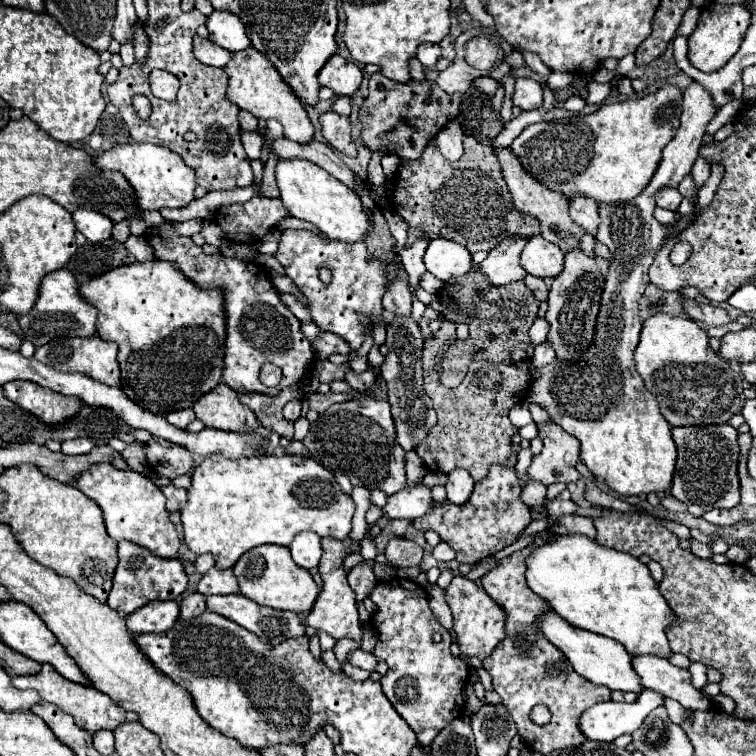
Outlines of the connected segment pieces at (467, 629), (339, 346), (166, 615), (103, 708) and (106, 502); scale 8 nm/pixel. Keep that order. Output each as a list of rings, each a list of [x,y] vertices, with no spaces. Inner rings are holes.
[[[454,576],[446,588],[446,602],[454,614],[454,632],[458,638],[460,652],[466,656],[476,656],[480,660],[488,658],[496,644],[504,638],[504,610],[488,596],[488,592],[466,576]]]
[[[322,332],[318,336],[318,340],[312,344],[312,350],[316,352],[316,358],[324,360],[330,354],[344,354],[344,356],[348,356],[350,354],[350,344],[344,338],[332,334],[332,332]]]
[[[154,602],[138,608],[136,612],[126,616],[128,630],[132,634],[164,634],[168,632],[180,616],[180,604],[172,602]]]
[[[44,664],[42,672],[36,674],[36,676],[18,676],[18,678],[12,678],[12,682],[20,690],[28,690],[28,688],[38,690],[38,694],[42,696],[44,702],[50,702],[50,704],[58,706],[60,710],[64,710],[66,714],[70,714],[74,718],[76,726],[80,726],[82,730],[86,730],[90,734],[96,734],[100,730],[110,730],[112,732],[116,726],[124,724],[124,722],[136,722],[138,720],[136,712],[128,712],[128,710],[116,706],[104,692],[96,690],[94,686],[78,684],[78,682],[72,682],[72,680],[68,682],[50,664]]]
[[[100,464],[90,468],[90,472],[82,474],[78,482],[74,482],[74,486],[100,506],[100,510],[104,512],[108,536],[114,542],[128,540],[150,550],[154,556],[176,558],[180,538],[174,524],[170,522],[162,490],[148,476],[134,470],[118,470],[112,464]]]

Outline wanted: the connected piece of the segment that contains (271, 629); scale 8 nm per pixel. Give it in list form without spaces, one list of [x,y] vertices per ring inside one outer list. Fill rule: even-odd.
[[[230,594],[230,596],[208,596],[206,598],[206,606],[208,610],[216,612],[216,614],[222,614],[226,616],[228,620],[244,626],[246,630],[254,632],[264,644],[270,644],[270,646],[276,646],[284,640],[290,640],[290,638],[298,638],[304,634],[304,626],[300,624],[298,616],[294,612],[284,612],[284,610],[272,610],[268,606],[260,606],[252,600],[248,600],[246,596],[242,594]]]

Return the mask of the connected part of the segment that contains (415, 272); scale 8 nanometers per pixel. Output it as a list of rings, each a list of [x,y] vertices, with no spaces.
[[[416,240],[410,248],[404,248],[400,250],[400,258],[402,258],[402,266],[404,270],[408,272],[408,282],[410,282],[410,288],[416,292],[420,288],[420,278],[422,274],[426,272],[426,266],[422,264],[422,256],[426,252],[426,246],[428,242],[426,240]]]

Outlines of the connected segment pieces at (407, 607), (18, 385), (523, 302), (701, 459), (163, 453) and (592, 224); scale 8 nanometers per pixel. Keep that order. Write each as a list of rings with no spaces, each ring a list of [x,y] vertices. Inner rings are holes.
[[[394,578],[390,582],[378,582],[370,598],[376,604],[376,614],[372,616],[372,624],[378,632],[374,654],[388,664],[388,674],[380,680],[382,690],[394,710],[416,732],[418,742],[430,748],[438,732],[464,712],[462,688],[464,680],[468,680],[468,668],[462,660],[452,656],[448,632],[430,612],[428,596],[422,586],[412,580]],[[436,632],[442,634],[440,642],[432,640]]]
[[[14,380],[2,386],[4,394],[22,406],[24,410],[32,412],[46,424],[58,424],[70,416],[74,416],[82,402],[76,396],[64,396],[60,392],[52,392],[50,388],[44,388],[36,382],[28,380]]]
[[[470,270],[468,274],[464,274],[456,280],[448,280],[444,284],[444,288],[440,290],[438,298],[444,306],[442,316],[446,320],[464,322],[470,328],[470,336],[466,340],[454,342],[444,352],[440,380],[448,388],[454,388],[464,380],[468,366],[474,360],[518,364],[518,362],[532,358],[534,344],[528,338],[528,330],[538,314],[540,302],[534,298],[532,290],[524,282],[514,282],[514,284],[496,288],[496,286],[488,284],[488,280],[484,280],[484,276],[480,276],[480,272]],[[516,344],[528,344],[528,348],[524,348],[524,352],[528,352],[528,356],[524,356],[524,352],[520,352],[520,348],[516,348]]]
[[[730,424],[708,428],[672,428],[678,446],[676,476],[672,496],[684,502],[694,516],[704,516],[710,508],[732,508],[740,502],[738,482],[738,432]]]
[[[152,438],[146,444],[146,460],[154,472],[170,480],[188,474],[194,468],[192,452],[164,438]]]
[[[570,200],[570,212],[576,224],[580,224],[588,234],[596,236],[600,226],[598,204],[592,204],[592,200]]]

